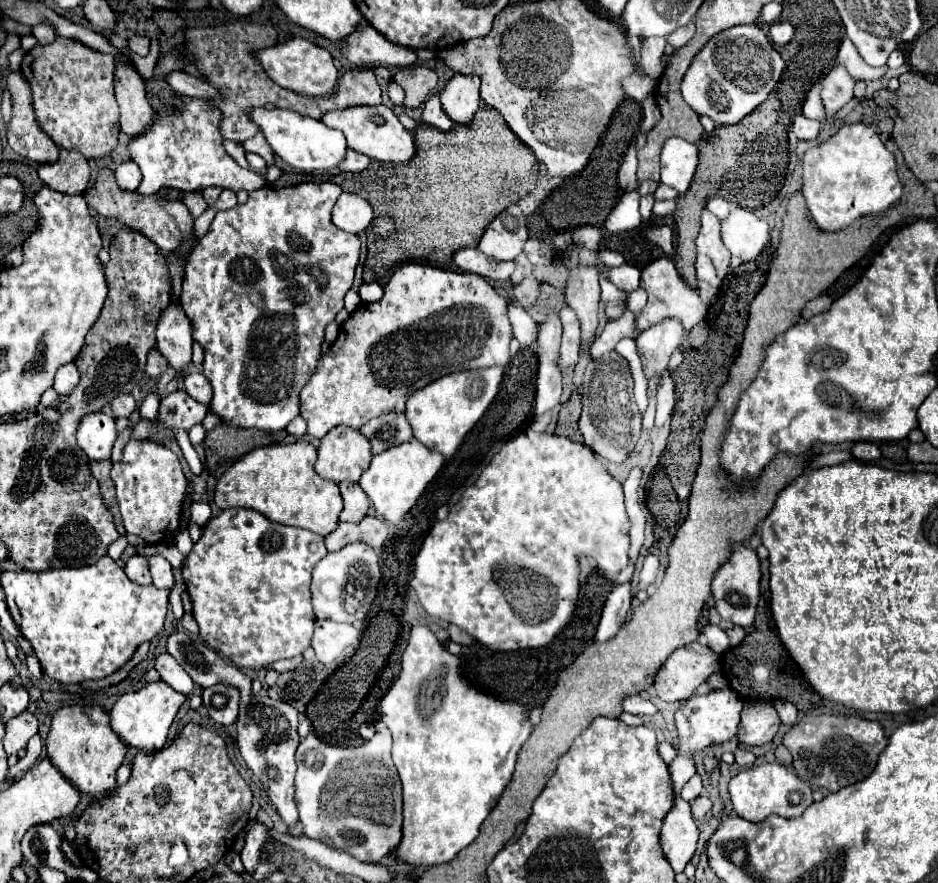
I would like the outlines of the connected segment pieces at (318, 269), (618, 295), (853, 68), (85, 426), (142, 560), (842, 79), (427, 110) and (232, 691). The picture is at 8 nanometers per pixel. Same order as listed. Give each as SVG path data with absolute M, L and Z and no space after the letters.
M320 182L320 184L298 184L290 188L270 188L262 186L258 190L250 192L250 198L246 204L238 204L236 208L222 210L216 214L210 232L198 242L196 250L190 254L188 260L188 272L182 282L182 294L180 302L184 306L184 312L188 314L194 330L194 340L204 348L204 376L210 380L212 386L212 400L208 404L208 410L228 426L234 428L258 428L264 432L280 432L284 430L298 414L300 414L300 390L310 380L310 376L316 372L316 364L320 360L320 346L324 342L324 328L336 318L336 314L344 308L344 294L350 290L354 280L354 270L360 258L360 238L356 234L348 234L332 224L332 206L342 194L342 188L332 182Z
M606 272L600 274L600 288L602 288L602 302L606 306L606 320L614 320L616 316L620 316L626 308L626 298L628 294L620 288L616 288L610 278L606 276Z
M848 38L842 40L836 62L842 64L842 66L844 66L856 80L880 79L888 70L887 65L881 67L866 66L866 64L860 60L860 54L856 52L854 44L852 44Z
M104 412L84 416L78 426L78 446L86 452L88 460L108 460L116 436L116 420Z
M134 554L132 558L128 558L124 572L136 584L152 584L150 570L148 570L148 558L142 554Z
M840 66L832 68L822 80L822 104L826 110L826 120L830 120L838 110L842 110L852 100L854 78Z
M432 96L426 104L424 104L424 112L422 112L422 120L428 124L428 126L434 126L442 132L448 132L452 128L452 122L448 120L448 116L444 116L444 110L442 110L442 104L440 104L440 98L438 96Z
M226 684L212 686L212 688L204 690L202 698L204 698L204 706L206 706L210 718L216 724L222 724L222 726L234 724L234 720L238 716L238 702L240 702L236 688L226 688Z

